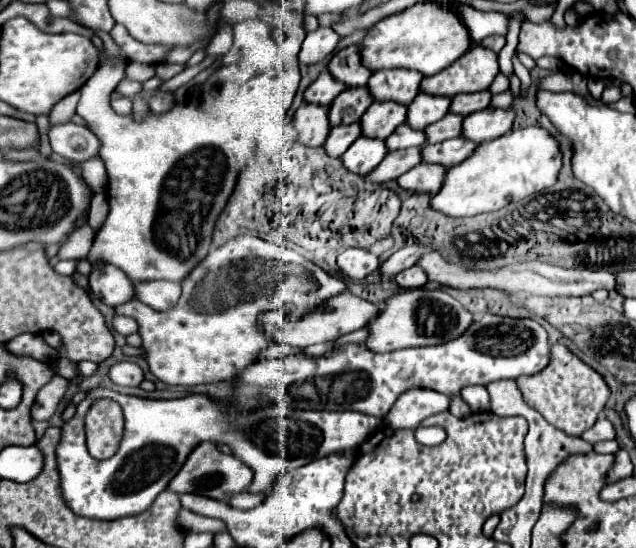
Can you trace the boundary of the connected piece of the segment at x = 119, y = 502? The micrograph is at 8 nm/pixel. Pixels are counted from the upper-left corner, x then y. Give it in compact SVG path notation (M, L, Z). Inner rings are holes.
M96 387L86 393L86 397L80 401L76 407L76 415L62 425L62 437L56 445L56 463L58 463L58 473L60 473L60 489L62 489L62 499L64 503L76 513L92 519L120 519L126 515L136 515L152 501L160 491L166 489L168 481L178 473L182 463L186 461L188 453L200 443L200 441L214 441L214 443L226 443L232 447L234 455L242 459L252 471L254 471L254 481L248 487L250 493L258 493L266 487L270 487L284 471L298 469L310 461L316 461L320 457L344 451L344 449L358 449L370 433L374 433L378 427L382 427L384 421L378 417L368 417L366 413L356 413L356 411L294 411L284 403L278 403L258 415L238 415L230 413L228 405L216 405L210 401L206 395L188 395L180 399L144 399L144 397L134 397L134 395L124 395L116 393L112 389ZM108 397L120 403L124 411L124 437L120 441L118 453L114 453L106 461L96 461L90 457L86 449L86 439L84 439L84 415L92 401Z

